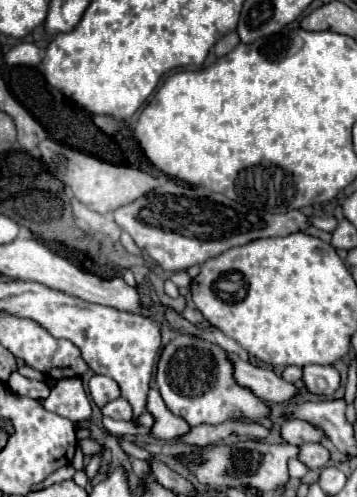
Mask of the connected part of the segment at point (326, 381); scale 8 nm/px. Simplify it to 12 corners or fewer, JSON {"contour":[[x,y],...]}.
{"contour":[[305,366],[309,392],[327,398],[339,388],[333,366]]}

